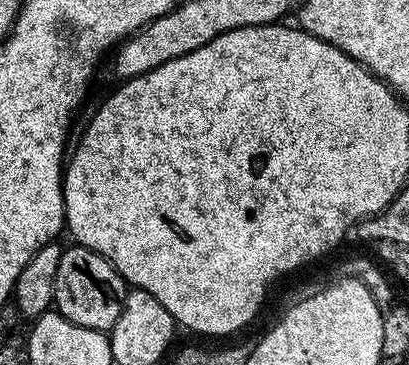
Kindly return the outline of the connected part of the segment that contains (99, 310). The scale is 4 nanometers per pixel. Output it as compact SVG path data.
M70 246L70 248L67 247L63 251L60 258L60 267L56 270L53 307L61 316L68 318L68 322L72 322L76 326L84 326L97 332L109 333L120 318L127 291L128 285L126 281L100 254L81 246Z

